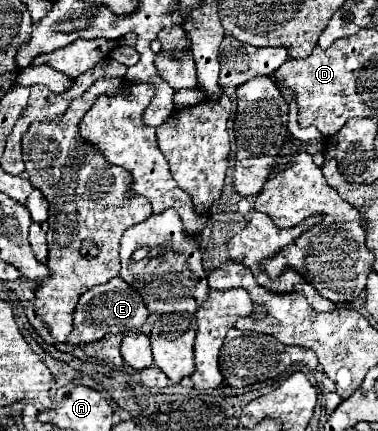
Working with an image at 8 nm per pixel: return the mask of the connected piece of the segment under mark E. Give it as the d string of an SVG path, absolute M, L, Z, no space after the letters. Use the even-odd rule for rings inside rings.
M113 278L107 284L95 286L87 290L77 304L75 310L75 322L73 322L73 332L67 336L67 344L89 344L97 342L107 334L131 334L133 330L141 328L149 316L149 310L143 302L143 298L129 286L125 284L123 278Z

